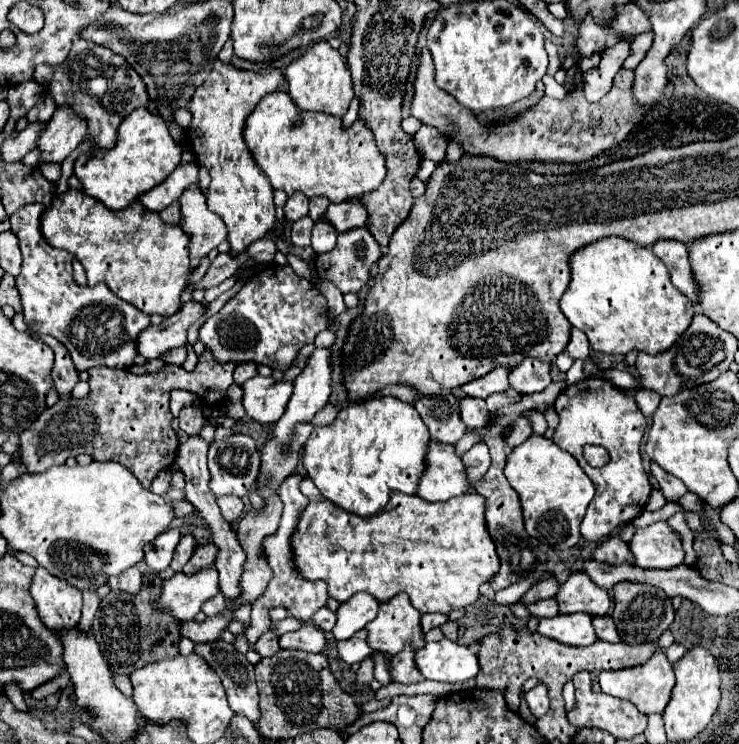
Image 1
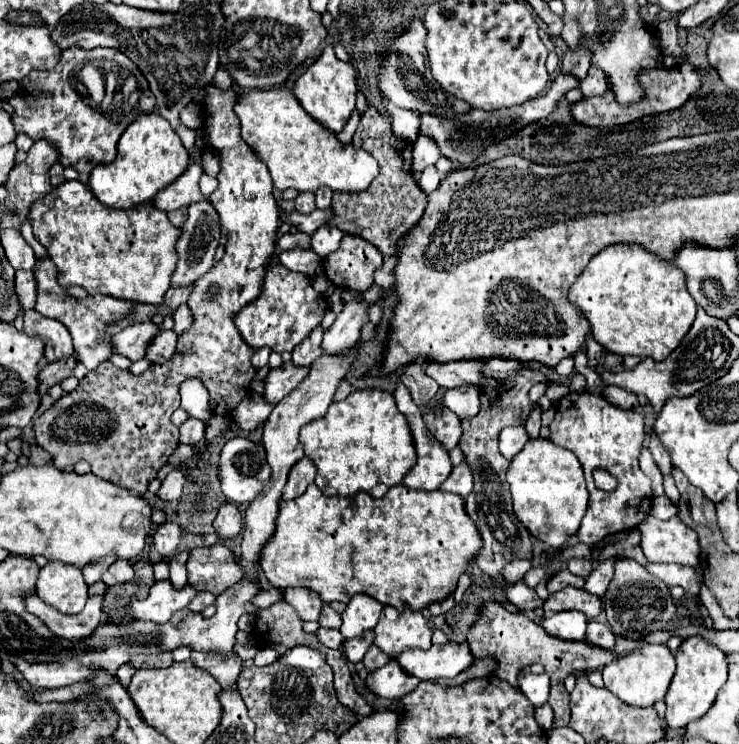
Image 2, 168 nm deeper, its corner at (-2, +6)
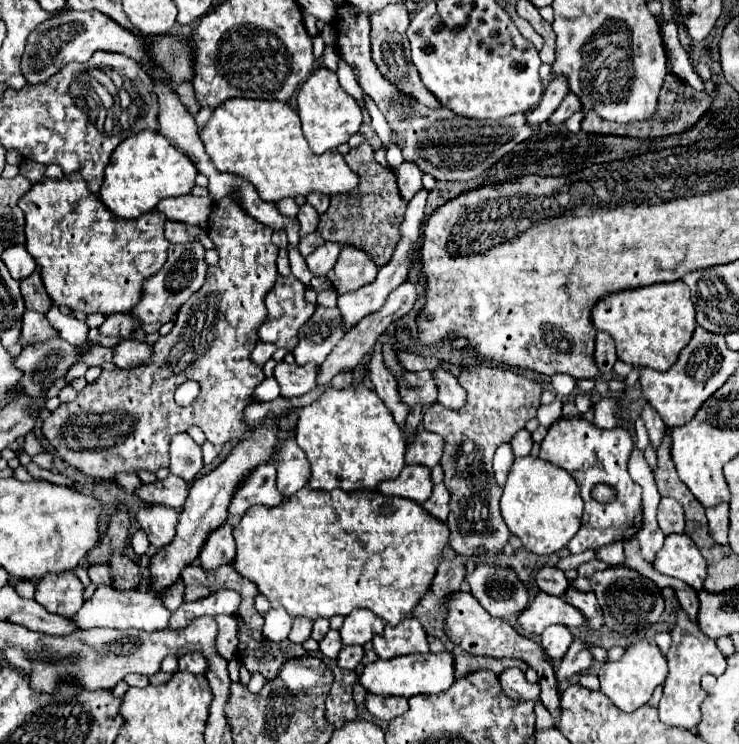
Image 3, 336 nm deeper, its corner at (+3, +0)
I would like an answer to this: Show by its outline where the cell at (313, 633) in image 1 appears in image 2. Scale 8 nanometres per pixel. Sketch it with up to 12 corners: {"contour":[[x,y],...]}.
{"contour":[[320,628],[318,640],[328,648],[340,648],[340,630]]}

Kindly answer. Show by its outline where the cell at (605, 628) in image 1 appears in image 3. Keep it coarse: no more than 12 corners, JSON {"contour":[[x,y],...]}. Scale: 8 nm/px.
{"contour":[[573,640],[557,668],[557,680],[569,680],[593,664],[583,640]]}

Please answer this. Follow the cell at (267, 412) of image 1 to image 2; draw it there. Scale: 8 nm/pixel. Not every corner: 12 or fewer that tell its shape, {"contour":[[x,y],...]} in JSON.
{"contour":[[286,362],[270,370],[264,398],[280,402],[308,374],[308,366]]}

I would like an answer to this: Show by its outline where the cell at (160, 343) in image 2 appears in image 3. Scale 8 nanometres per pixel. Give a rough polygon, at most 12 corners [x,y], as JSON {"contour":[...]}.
{"contour":[[123,340],[113,362],[119,368],[137,368],[149,362],[153,346]]}

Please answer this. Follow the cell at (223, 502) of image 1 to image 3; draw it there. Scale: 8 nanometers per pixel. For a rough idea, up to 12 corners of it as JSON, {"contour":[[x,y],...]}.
{"contour":[[231,524],[213,530],[201,548],[201,566],[215,570],[235,558]]}

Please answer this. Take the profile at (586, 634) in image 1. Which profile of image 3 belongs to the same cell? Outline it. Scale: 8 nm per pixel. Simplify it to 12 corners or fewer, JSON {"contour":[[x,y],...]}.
{"contour":[[549,626],[541,634],[545,654],[555,662],[569,650],[569,628]]}

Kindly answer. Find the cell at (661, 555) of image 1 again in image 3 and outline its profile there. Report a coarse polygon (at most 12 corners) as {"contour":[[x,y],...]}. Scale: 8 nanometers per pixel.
{"contour":[[687,534],[665,536],[657,572],[701,590],[705,558]]}

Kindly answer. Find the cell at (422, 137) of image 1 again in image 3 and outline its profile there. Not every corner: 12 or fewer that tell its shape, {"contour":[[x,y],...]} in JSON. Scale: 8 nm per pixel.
{"contour":[[413,162],[397,170],[397,186],[405,200],[423,188],[423,172]]}

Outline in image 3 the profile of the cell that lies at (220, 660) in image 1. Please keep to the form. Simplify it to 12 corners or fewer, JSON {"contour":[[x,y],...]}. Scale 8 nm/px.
{"contour":[[199,652],[179,658],[179,670],[203,674],[207,668]]}

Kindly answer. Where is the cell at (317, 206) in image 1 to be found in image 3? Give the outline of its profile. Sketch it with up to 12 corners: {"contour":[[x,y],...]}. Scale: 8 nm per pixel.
{"contour":[[321,192],[307,194],[309,202],[319,214],[329,208],[329,196]]}

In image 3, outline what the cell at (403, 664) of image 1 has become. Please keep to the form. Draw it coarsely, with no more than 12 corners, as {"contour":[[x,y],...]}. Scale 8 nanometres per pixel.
{"contour":[[369,696],[365,706],[387,722],[407,712],[399,696]]}

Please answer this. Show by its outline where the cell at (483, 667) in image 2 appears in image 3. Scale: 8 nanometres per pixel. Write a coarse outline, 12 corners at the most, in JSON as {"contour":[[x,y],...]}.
{"contour":[[462,653],[454,657],[455,679],[469,672],[505,668],[527,670],[521,660],[489,658]]}

